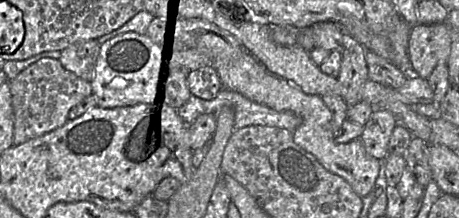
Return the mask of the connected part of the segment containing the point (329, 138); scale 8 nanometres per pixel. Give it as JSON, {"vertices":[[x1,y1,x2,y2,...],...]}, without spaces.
{"vertices":[[178,18,164,22,168,22,168,32,175,36,176,41,190,45,194,50,209,57,211,66,220,76,223,89,237,92,277,111,294,112,302,120,293,131,295,143,314,155,326,170,343,178,360,197,372,191,381,161,367,153,361,137,346,143,335,141,335,134,331,127,332,113,322,96,307,94,290,81,270,73,233,35,216,25,202,20]]}

